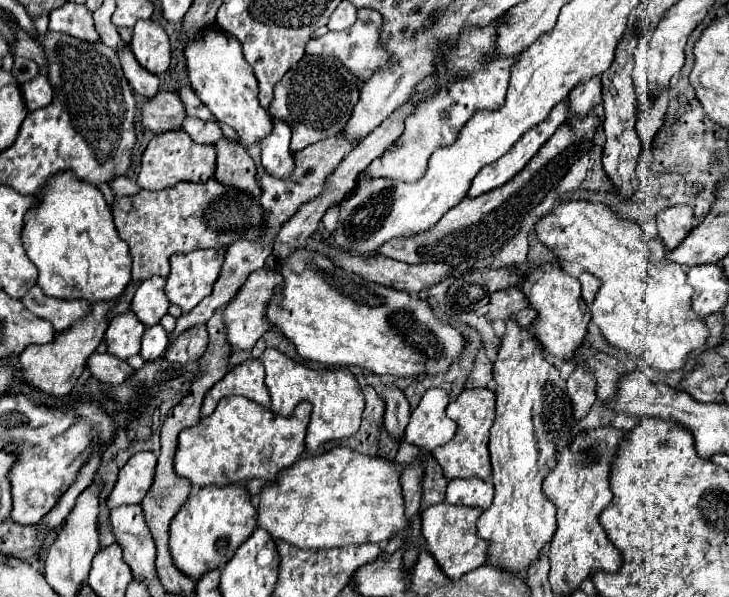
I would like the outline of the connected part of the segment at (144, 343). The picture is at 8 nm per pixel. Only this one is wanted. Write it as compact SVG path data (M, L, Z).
M161 325L147 327L145 333L143 333L143 339L141 339L139 355L145 361L159 359L163 355L163 351L167 349L167 345L169 345L169 337L167 337L167 333L165 333L165 329Z

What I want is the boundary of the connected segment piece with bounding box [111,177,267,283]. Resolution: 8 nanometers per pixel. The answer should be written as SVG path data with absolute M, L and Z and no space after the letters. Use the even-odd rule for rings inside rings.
M215 177L205 183L181 181L163 191L139 191L135 195L115 195L113 217L119 237L129 245L133 261L131 283L141 283L153 275L169 275L169 257L195 249L227 249L239 239L257 241L265 231L263 207L251 193L233 189Z

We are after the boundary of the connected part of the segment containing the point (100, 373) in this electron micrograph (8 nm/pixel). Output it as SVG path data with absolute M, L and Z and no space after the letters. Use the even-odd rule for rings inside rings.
M91 353L87 359L87 369L91 371L91 375L95 375L99 381L103 383L111 383L111 385L119 385L123 383L133 369L119 357L113 357L111 353Z

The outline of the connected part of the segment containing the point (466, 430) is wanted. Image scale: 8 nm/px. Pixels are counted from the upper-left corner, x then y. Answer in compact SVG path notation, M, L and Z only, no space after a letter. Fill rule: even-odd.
M465 389L455 401L451 401L447 405L447 417L453 419L457 423L457 433L455 437L433 449L431 455L437 459L437 463L441 465L443 473L447 479L457 479L457 477L481 477L487 479L491 475L491 463L489 463L489 429L493 425L493 409L495 409L495 393L491 389Z

